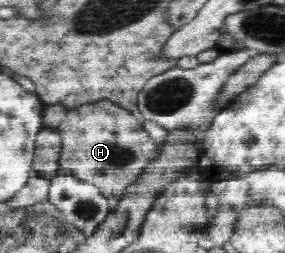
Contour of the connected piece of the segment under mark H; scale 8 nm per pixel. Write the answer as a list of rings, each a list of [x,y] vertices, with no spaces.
[[[108,99],[69,110],[57,132],[62,143],[61,172],[95,184],[108,199],[111,209],[124,194],[124,188],[142,172],[146,162],[156,156],[157,143],[141,126],[141,121],[133,112]]]

